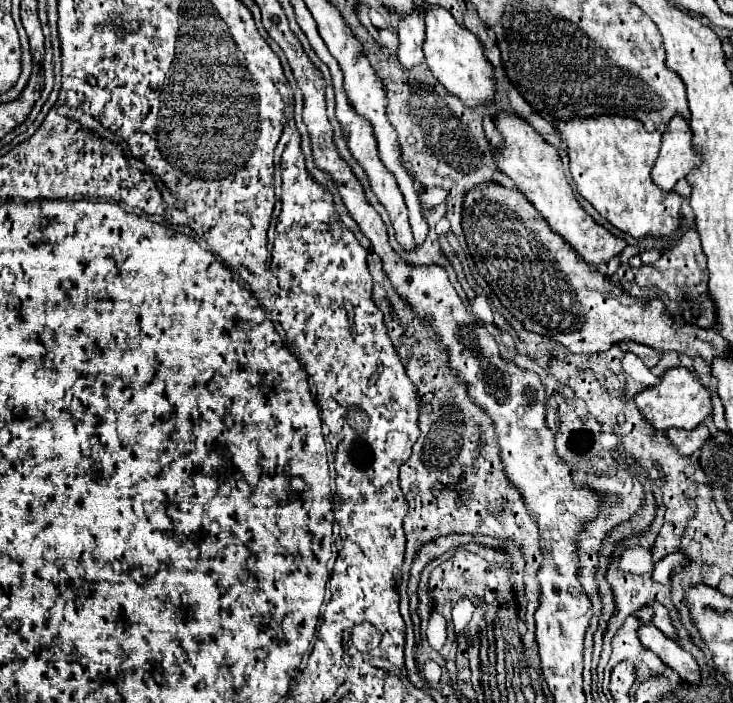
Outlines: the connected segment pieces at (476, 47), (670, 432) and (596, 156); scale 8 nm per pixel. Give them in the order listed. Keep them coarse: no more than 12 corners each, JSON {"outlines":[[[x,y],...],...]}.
{"outlines":[[[421,3],[425,61],[467,105],[493,99],[481,41]],[[709,427],[667,429],[669,441],[689,457],[709,437]],[[557,121],[577,191],[619,231],[673,237],[683,197],[651,169],[661,133]]]}

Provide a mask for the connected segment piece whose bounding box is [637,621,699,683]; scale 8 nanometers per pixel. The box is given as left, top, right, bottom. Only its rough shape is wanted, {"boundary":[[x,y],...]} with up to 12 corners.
{"boundary":[[651,621],[637,631],[651,649],[687,683],[699,683],[691,653],[663,635]]}

